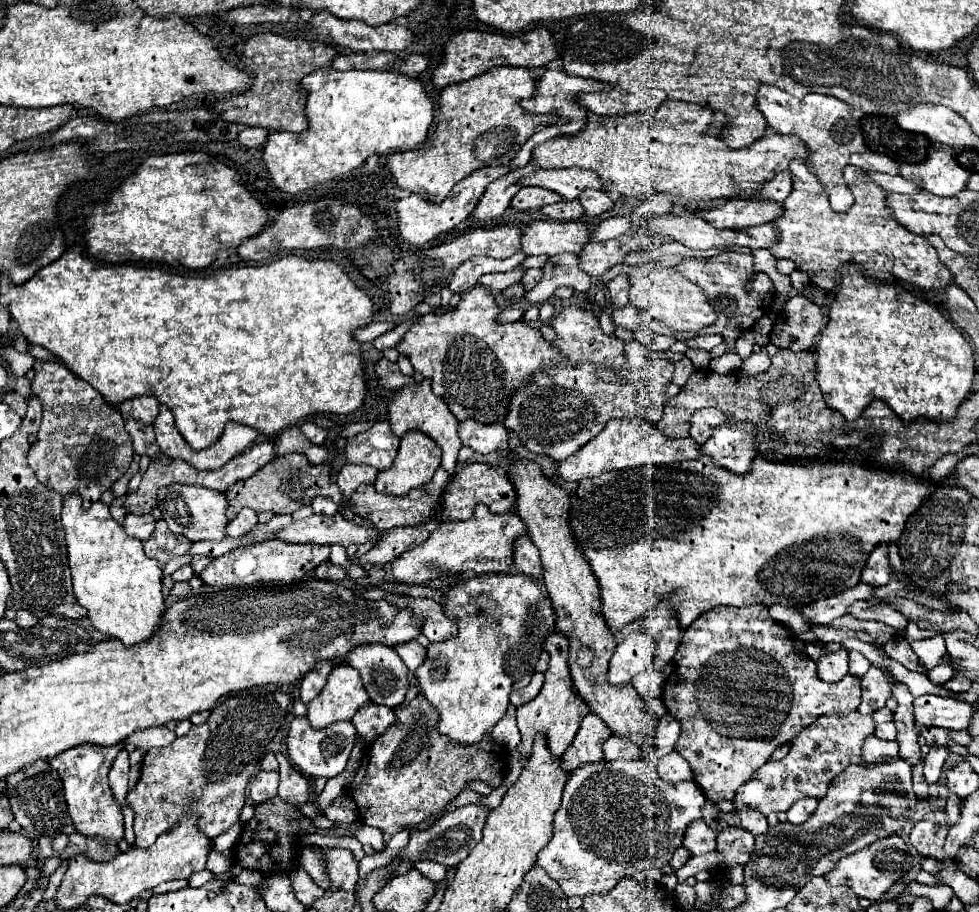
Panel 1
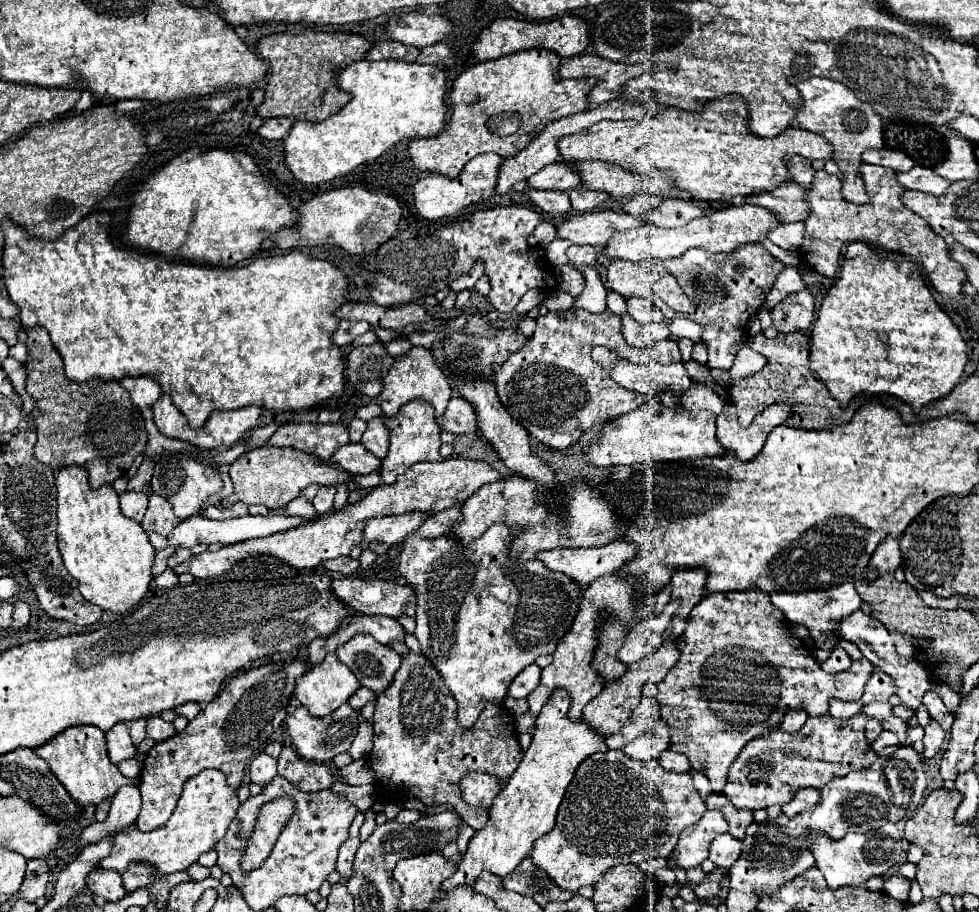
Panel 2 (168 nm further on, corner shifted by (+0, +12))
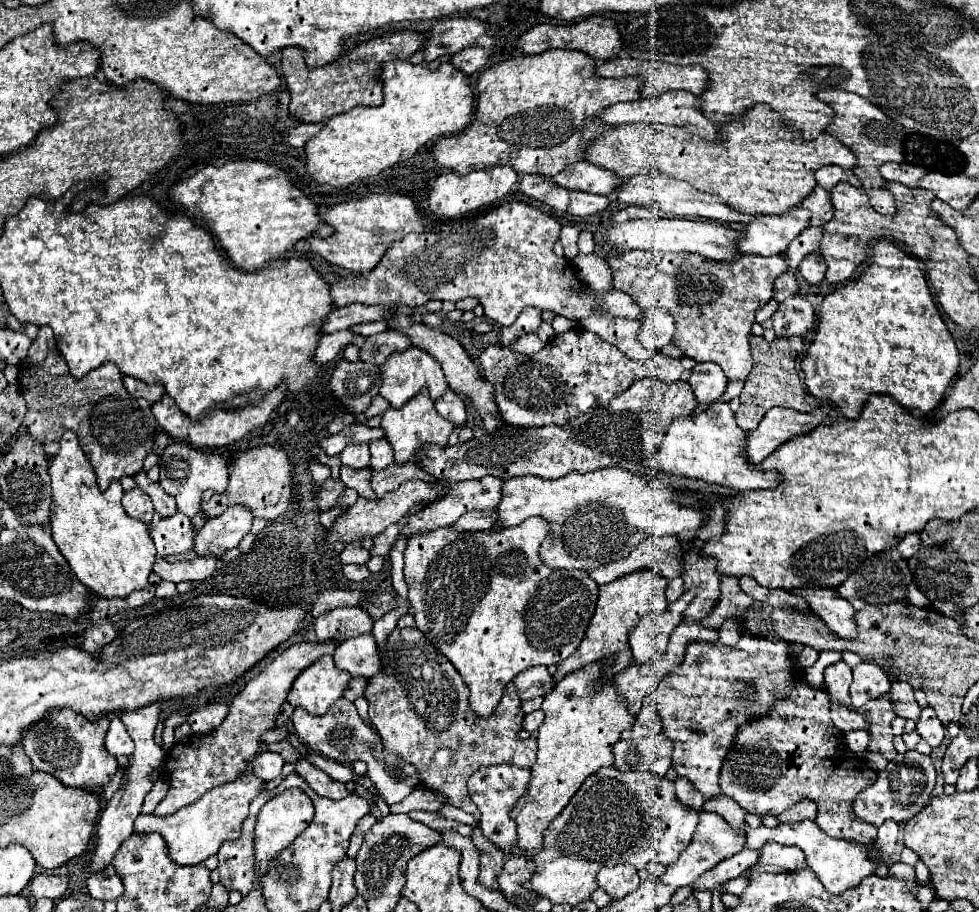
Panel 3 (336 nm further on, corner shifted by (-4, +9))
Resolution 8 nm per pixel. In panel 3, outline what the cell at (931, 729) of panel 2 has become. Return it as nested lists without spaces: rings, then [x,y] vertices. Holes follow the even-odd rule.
[[[923,708],[921,718],[917,720],[917,728],[915,728],[921,738],[935,750],[941,746],[943,738],[945,738],[945,726],[941,724],[941,720],[935,716],[933,708]]]

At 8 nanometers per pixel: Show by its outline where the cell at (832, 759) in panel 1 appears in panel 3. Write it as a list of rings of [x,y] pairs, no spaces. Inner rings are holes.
[[[799,678],[789,698],[777,702],[777,708],[761,722],[741,728],[721,768],[721,794],[757,816],[779,816],[799,800],[811,798],[819,804],[819,820],[815,822],[825,834],[869,844],[877,838],[877,828],[855,822],[851,804],[857,792],[877,780],[877,772],[867,768],[865,760],[849,750],[845,734],[829,718],[829,706],[827,692],[813,690]]]

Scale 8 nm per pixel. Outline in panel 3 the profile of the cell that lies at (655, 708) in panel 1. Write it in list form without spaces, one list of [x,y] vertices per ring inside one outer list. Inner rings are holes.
[[[643,704],[639,716],[635,718],[635,724],[629,730],[625,730],[621,734],[621,738],[623,740],[629,740],[629,738],[645,738],[645,736],[653,736],[657,732],[661,732],[659,712],[651,704]]]

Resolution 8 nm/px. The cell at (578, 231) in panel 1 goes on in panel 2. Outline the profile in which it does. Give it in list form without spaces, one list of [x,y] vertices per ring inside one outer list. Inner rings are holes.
[[[593,211],[593,213],[579,213],[557,227],[557,237],[567,239],[575,245],[593,245],[605,247],[609,239],[617,231],[627,231],[633,227],[651,225],[647,219],[633,217],[627,213],[613,213],[613,211]]]

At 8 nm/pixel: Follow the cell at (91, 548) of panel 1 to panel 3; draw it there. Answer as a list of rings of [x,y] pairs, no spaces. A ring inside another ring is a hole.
[[[65,432],[61,436],[61,450],[57,456],[51,458],[49,476],[51,476],[51,490],[53,490],[51,534],[61,554],[69,562],[71,572],[79,578],[79,582],[101,598],[127,598],[131,592],[143,590],[147,586],[149,574],[153,572],[153,562],[155,562],[153,540],[149,538],[149,528],[141,520],[133,520],[125,514],[121,506],[121,498],[123,498],[121,484],[111,482],[105,492],[99,490],[95,470],[89,464],[83,450],[79,448],[77,436],[73,432]]]

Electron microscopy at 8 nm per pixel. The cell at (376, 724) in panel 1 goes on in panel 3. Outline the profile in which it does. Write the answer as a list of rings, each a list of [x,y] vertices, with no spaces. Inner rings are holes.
[[[353,678],[353,682],[349,682],[349,690],[345,690],[345,698],[349,702],[355,702],[357,698],[365,696],[365,688],[367,688],[365,678]]]

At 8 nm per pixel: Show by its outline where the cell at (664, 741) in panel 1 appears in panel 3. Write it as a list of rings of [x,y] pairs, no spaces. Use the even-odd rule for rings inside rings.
[[[665,734],[645,736],[639,740],[619,740],[613,750],[615,766],[621,772],[649,770],[661,776],[665,776],[671,766],[671,754],[673,742]]]

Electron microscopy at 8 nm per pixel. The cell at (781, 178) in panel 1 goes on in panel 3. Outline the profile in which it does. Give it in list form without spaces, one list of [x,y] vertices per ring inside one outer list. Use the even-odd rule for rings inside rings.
[[[823,166],[823,168],[819,168],[815,172],[815,180],[825,190],[831,190],[837,182],[849,182],[849,184],[861,188],[861,182],[853,176],[853,170],[845,170],[841,166]]]

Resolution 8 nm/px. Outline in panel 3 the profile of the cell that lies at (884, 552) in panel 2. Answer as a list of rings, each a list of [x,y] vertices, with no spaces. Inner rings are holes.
[[[907,534],[899,544],[897,544],[897,550],[901,552],[901,556],[905,556],[905,558],[909,558],[909,556],[913,556],[915,552],[917,552],[917,548],[919,548],[919,534]]]

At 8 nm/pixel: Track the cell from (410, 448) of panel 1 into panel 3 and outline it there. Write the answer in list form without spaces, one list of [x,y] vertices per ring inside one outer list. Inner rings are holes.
[[[421,390],[421,394],[417,394],[415,398],[411,398],[405,406],[401,406],[397,410],[395,408],[389,408],[383,414],[381,430],[385,432],[385,438],[389,440],[389,444],[395,450],[395,464],[407,464],[407,462],[419,464],[421,462],[419,454],[421,454],[423,448],[427,448],[431,444],[437,444],[441,448],[447,446],[447,436],[453,432],[453,424],[451,422],[445,422],[437,414],[435,404],[429,398],[429,390]]]

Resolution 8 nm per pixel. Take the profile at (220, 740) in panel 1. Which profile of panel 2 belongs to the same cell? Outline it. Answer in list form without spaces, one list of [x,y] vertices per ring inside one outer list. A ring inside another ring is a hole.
[[[295,659],[291,663],[267,663],[253,671],[239,673],[227,681],[223,691],[203,707],[203,711],[177,735],[157,743],[143,763],[141,797],[143,809],[137,817],[141,831],[151,831],[167,823],[173,813],[183,785],[189,777],[203,769],[219,769],[227,775],[231,787],[241,787],[247,759],[261,753],[267,739],[279,729],[287,715],[287,705],[295,689],[295,681],[309,669],[309,663]]]

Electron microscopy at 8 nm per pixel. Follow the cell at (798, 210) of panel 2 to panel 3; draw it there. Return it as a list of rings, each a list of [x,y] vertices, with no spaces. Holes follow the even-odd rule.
[[[817,186],[805,200],[801,200],[799,206],[811,212],[811,226],[823,226],[833,216],[833,206],[831,206],[829,192],[821,186]]]

